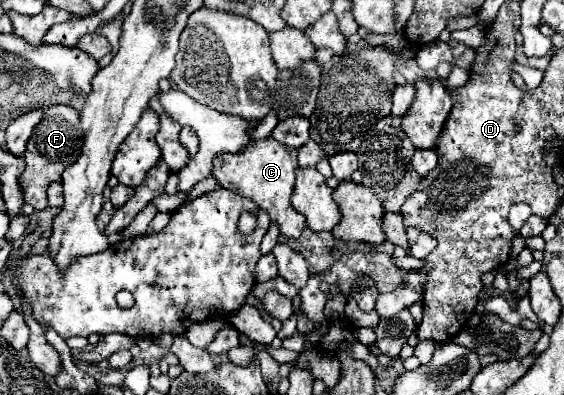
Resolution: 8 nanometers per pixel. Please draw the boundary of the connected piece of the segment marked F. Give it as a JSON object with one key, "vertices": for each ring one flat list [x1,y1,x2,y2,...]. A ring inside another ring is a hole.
{"vertices":[[50,106,44,110,44,118,34,128,28,144,26,144,26,170,20,176,20,190,24,202,34,206,34,210,44,210,48,206,47,189,50,182,60,182,62,172,70,166,82,150,84,132,80,126,80,114,68,106]]}

